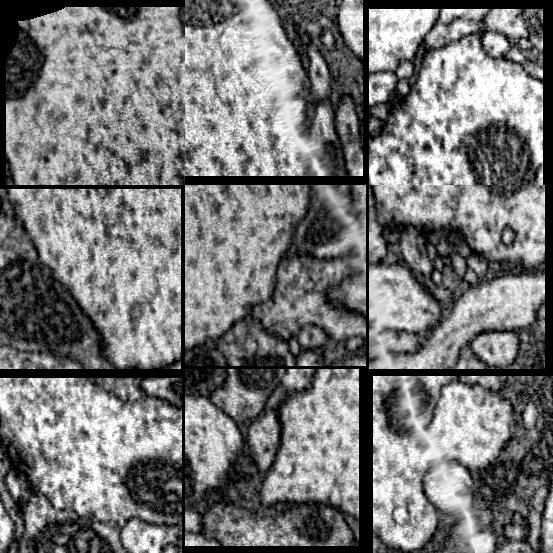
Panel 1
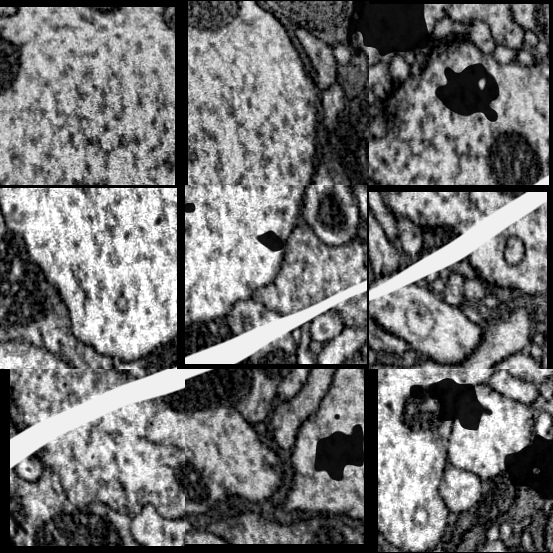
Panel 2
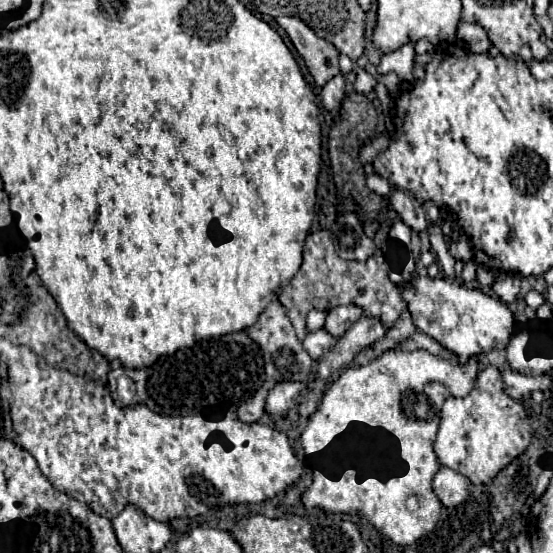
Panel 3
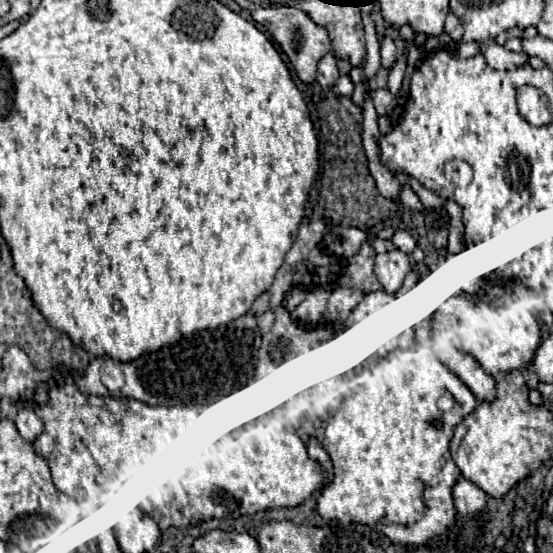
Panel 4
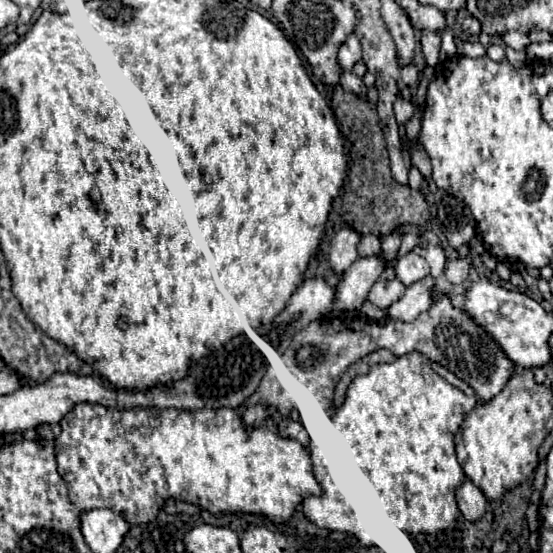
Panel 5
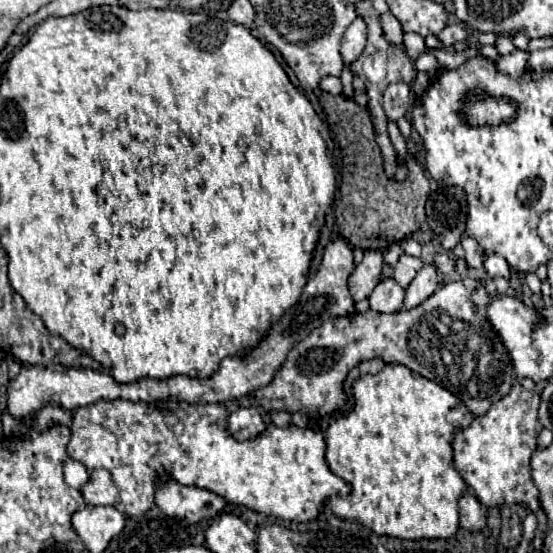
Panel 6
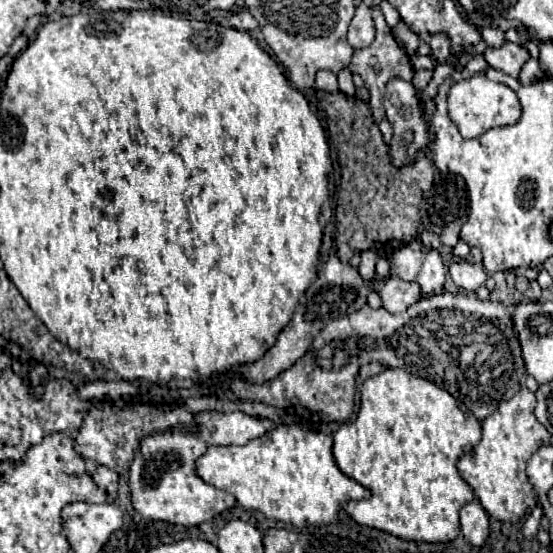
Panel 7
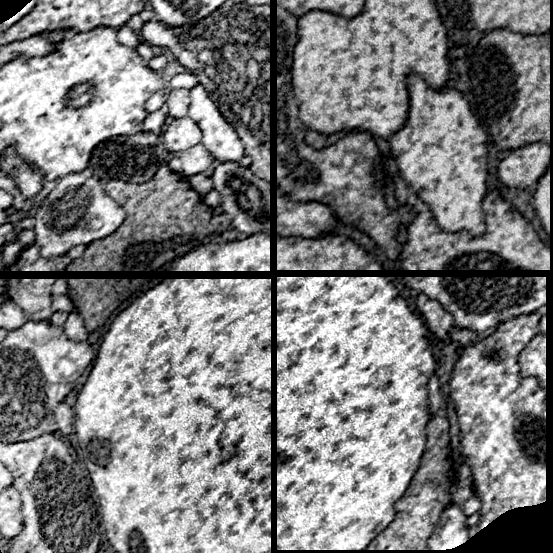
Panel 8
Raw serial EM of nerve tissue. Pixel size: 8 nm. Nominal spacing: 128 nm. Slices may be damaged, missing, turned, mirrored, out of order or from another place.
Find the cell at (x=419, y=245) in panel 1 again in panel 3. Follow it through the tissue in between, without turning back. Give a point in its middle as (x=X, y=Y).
(x=408, y=206)

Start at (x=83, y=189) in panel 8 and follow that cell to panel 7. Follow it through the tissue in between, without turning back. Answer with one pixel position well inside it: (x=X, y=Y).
(x=403, y=110)

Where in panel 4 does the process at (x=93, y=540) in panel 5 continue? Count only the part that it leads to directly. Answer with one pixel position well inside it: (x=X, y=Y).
(x=137, y=533)

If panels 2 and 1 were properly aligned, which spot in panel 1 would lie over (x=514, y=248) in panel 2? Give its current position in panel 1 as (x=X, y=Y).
(x=506, y=227)

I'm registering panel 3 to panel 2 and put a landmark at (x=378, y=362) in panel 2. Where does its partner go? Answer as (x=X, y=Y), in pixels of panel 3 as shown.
(x=382, y=350)

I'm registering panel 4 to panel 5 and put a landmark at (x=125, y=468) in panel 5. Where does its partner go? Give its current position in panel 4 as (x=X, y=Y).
(x=120, y=461)

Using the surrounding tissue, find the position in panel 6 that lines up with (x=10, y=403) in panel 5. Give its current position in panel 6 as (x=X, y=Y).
(x=16, y=400)

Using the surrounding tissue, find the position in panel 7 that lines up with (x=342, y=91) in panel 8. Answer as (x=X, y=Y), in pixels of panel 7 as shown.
(x=401, y=422)

